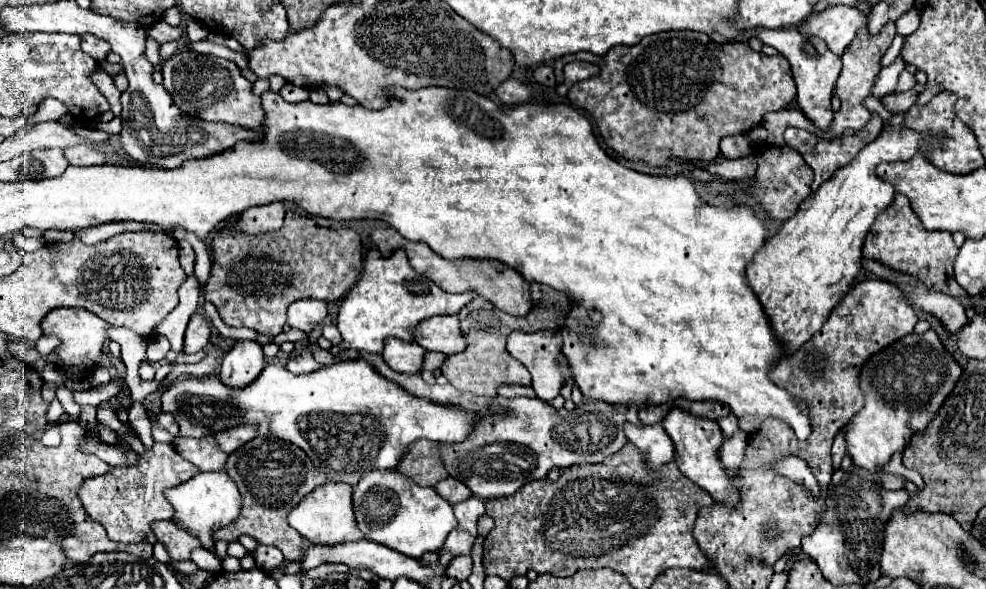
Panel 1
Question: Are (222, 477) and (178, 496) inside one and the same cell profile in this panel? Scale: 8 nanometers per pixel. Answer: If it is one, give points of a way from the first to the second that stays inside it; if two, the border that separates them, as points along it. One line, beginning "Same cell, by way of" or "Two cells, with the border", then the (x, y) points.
Same cell, by way of (206, 501)

